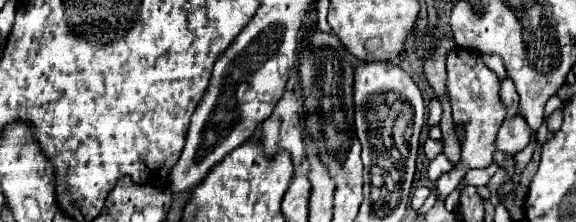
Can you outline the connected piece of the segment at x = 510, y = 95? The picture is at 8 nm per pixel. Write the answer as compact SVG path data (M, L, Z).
M510 77L500 83L500 99L506 107L506 119L496 135L496 149L504 155L514 155L530 143L530 129L520 113L520 99Z

